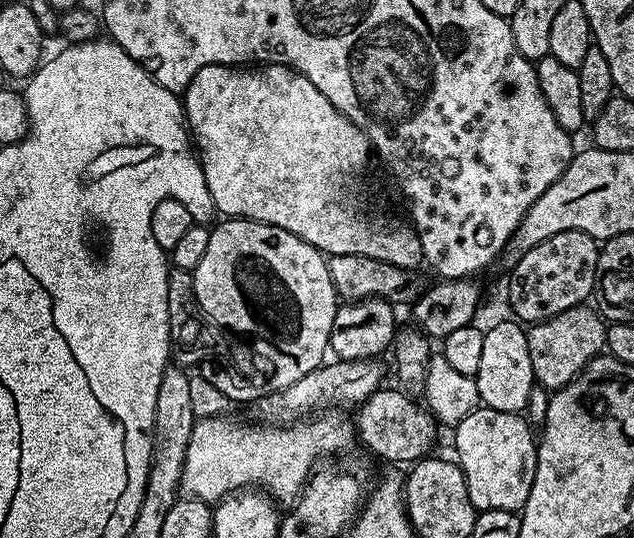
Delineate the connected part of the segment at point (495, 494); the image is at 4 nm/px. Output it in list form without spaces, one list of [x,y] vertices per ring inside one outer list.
[[[478,407],[471,415],[459,422],[452,430],[453,445],[457,448],[455,460],[460,465],[467,479],[467,495],[471,495],[471,503],[477,510],[511,511],[517,513],[527,503],[527,495],[531,495],[531,483],[535,479],[537,466],[537,442],[535,429],[521,413],[508,413]]]

